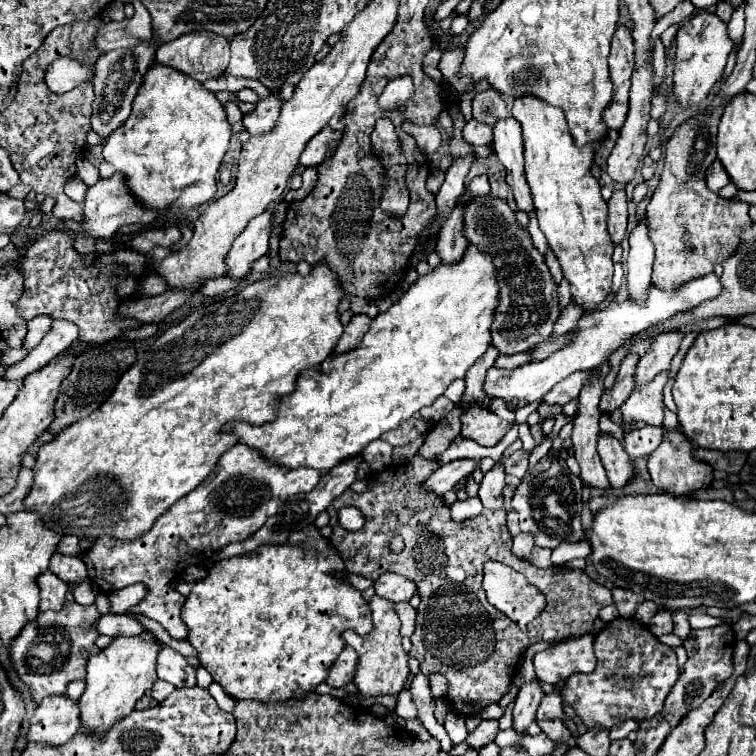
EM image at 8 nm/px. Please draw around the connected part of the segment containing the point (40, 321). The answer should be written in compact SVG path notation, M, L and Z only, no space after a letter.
M37 316L37 318L33 318L33 320L27 322L29 332L27 332L27 338L25 338L25 344L23 344L23 348L25 348L27 352L31 352L31 350L37 346L37 344L33 344L33 342L39 342L39 340L49 332L51 322L53 322L53 318L49 318L49 316Z

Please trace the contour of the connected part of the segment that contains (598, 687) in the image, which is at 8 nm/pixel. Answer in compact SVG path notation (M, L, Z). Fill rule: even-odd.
M615 618L613 622L609 622L597 636L595 636L595 656L597 656L597 668L589 674L573 674L565 688L561 690L563 702L571 704L575 708L575 712L579 714L579 718L583 720L583 724L587 728L613 728L615 724L623 722L623 720L643 720L643 718L651 718L657 712L661 712L663 702L671 690L671 686L675 684L675 680L679 678L679 666L677 666L677 656L675 652L661 644L647 626L643 626L639 620L627 620L627 618Z

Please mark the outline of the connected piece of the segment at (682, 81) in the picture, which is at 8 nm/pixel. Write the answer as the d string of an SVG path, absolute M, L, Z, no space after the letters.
M697 12L691 20L683 22L677 32L677 50L675 50L675 76L673 76L673 94L681 106L699 108L707 102L711 88L721 80L727 56L733 50L733 40L727 34L727 24L711 12Z

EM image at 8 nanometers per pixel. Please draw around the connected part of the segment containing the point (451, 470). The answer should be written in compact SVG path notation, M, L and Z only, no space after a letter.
M453 460L445 466L441 466L439 470L435 470L423 484L425 490L435 492L439 496L443 496L445 492L449 492L461 478L471 476L473 468L479 466L479 462L475 460Z

